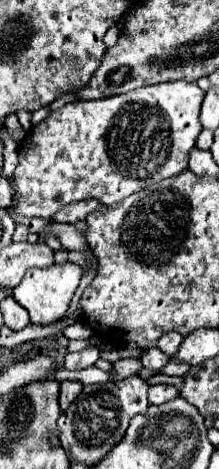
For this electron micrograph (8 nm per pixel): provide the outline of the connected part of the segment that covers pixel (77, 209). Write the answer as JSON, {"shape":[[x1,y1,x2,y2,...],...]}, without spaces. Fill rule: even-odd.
{"shape":[[85,199,81,203,71,203,65,209,61,209,53,219,59,223,77,223,77,221,85,221,85,217,93,211,97,211,97,207,101,207,101,203,97,203,95,199]]}

